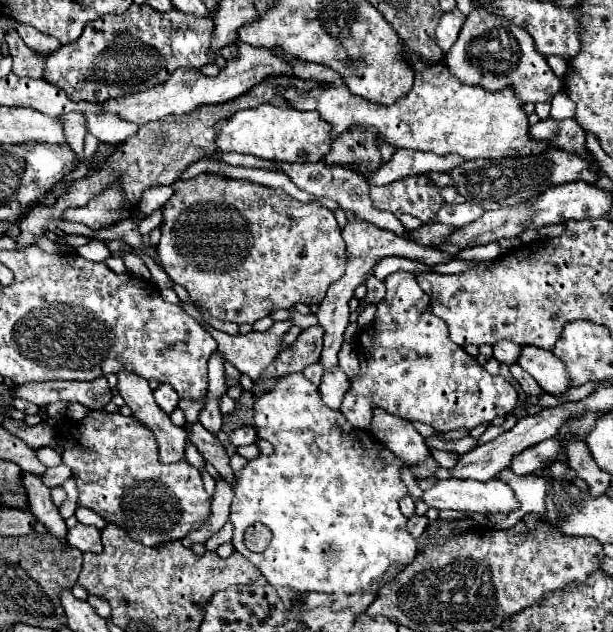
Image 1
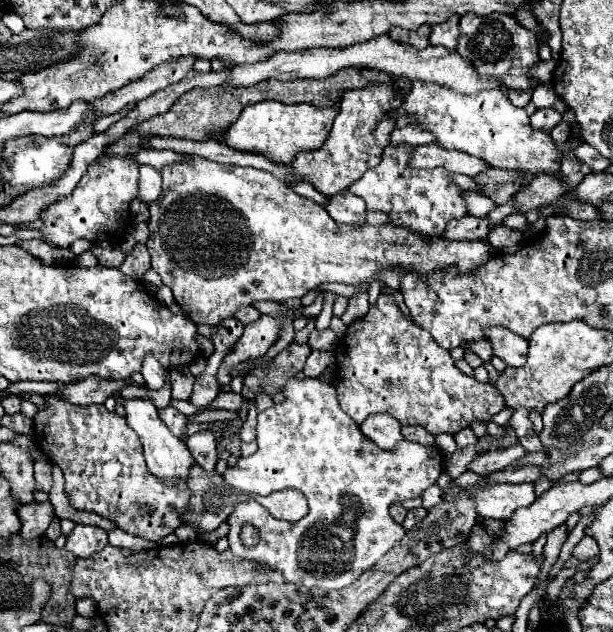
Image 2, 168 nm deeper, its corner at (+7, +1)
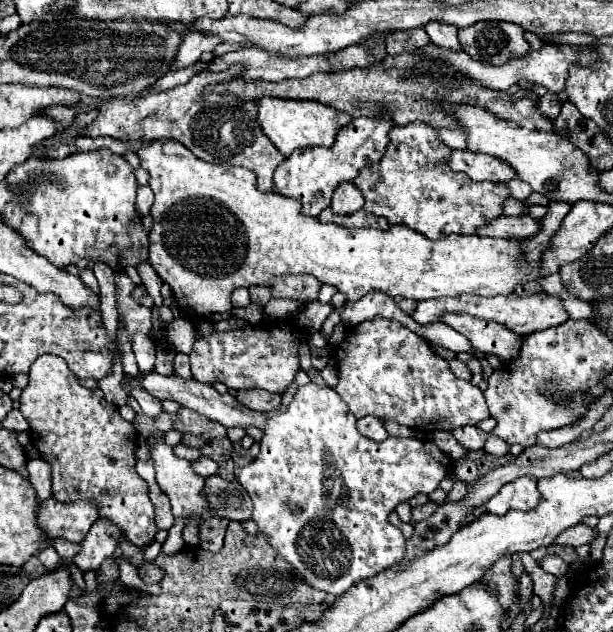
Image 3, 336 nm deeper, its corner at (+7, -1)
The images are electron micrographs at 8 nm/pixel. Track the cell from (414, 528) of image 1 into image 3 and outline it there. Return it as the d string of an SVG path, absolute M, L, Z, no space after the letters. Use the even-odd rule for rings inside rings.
M426 502L426 504L422 504L422 506L412 508L412 524L416 524L416 522L420 522L420 520L430 518L430 514L434 514L434 510L436 510L436 508L438 508L438 504L436 504L436 502Z

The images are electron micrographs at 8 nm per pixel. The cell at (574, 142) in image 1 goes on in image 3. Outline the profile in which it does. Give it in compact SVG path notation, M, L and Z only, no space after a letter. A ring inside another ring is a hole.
M544 94L542 98L540 98L540 112L546 116L546 118L550 118L550 120L554 120L558 114L560 114L560 108L562 108L562 102L558 100L558 94Z

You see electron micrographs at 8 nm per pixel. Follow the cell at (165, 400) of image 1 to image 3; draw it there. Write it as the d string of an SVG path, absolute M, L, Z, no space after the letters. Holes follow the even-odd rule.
M134 334L132 348L134 348L140 372L152 372L154 370L154 360L156 360L154 342L150 338L146 338L146 334Z

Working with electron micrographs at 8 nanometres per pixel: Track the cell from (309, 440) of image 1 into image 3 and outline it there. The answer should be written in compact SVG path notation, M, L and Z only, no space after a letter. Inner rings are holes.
M314 382L306 384L306 386L300 386L292 398L292 402L286 406L284 412L278 412L274 416L268 418L268 424L264 428L264 438L260 442L260 454L258 458L254 458L254 462L250 462L248 466L244 466L238 474L238 482L244 486L244 490L250 494L252 502L254 502L254 512L252 512L252 520L258 524L260 532L264 532L270 540L270 544L276 548L276 552L280 552L292 566L294 570L314 588L318 590L324 590L328 592L330 596L338 598L342 596L344 592L350 590L350 586L354 582L360 582L364 578L370 578L386 568L390 568L392 564L400 562L404 558L404 552L406 552L406 538L402 536L402 532L398 528L394 528L390 522L388 522L388 514L400 504L400 502L406 502L410 500L412 496L416 494L430 494L432 490L436 490L442 482L444 476L448 476L452 471L452 461L447 454L444 454L434 442L420 442L416 438L402 438L402 436L388 436L384 442L374 442L366 436L362 436L358 430L356 430L356 418L354 414L348 410L346 402L338 396L338 392L334 392L334 388L328 388L328 386L318 386ZM296 504L300 508L300 512L292 512L290 506Z

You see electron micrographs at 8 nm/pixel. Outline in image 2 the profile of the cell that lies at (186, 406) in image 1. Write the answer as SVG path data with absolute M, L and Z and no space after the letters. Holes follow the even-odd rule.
M174 368L170 370L170 386L172 386L172 398L174 400L188 400L192 394L194 376L188 368Z

